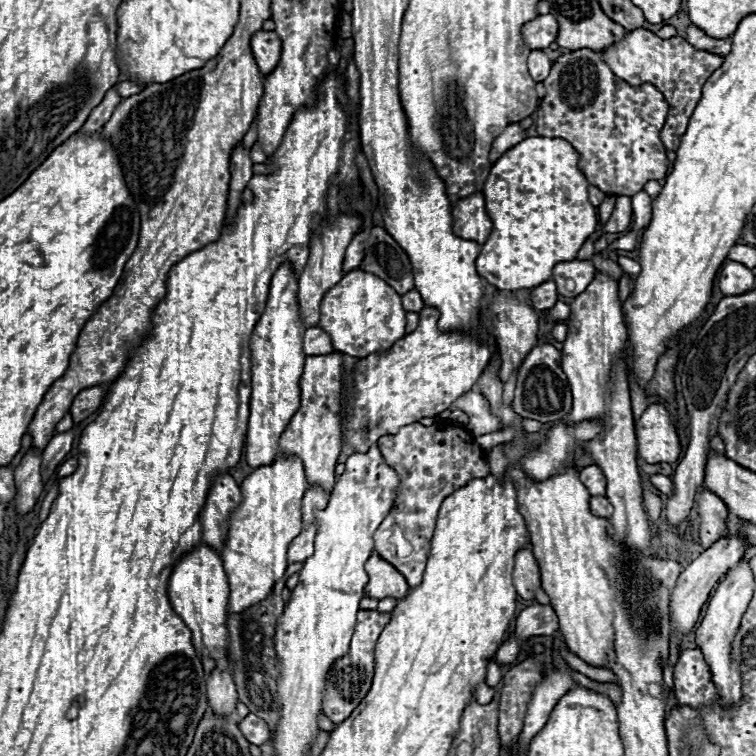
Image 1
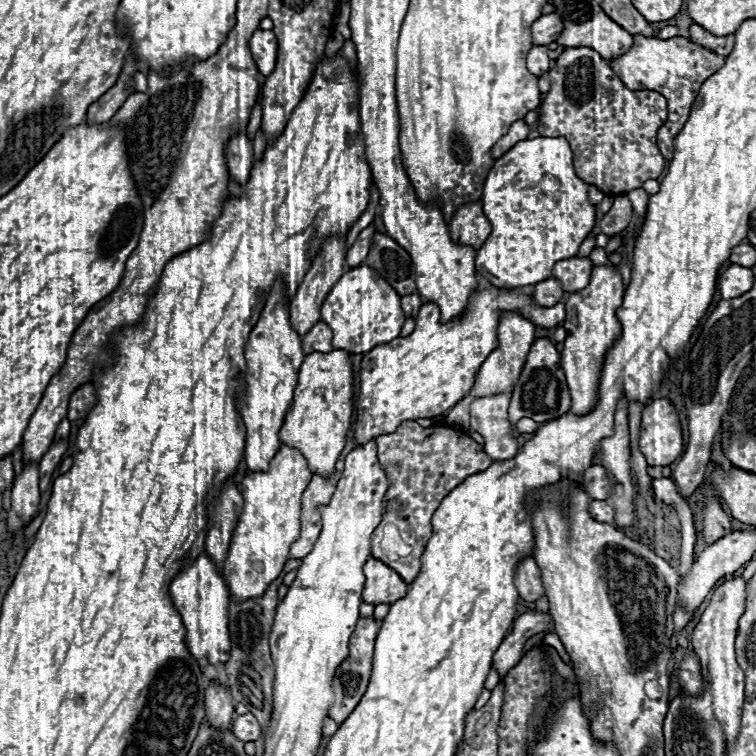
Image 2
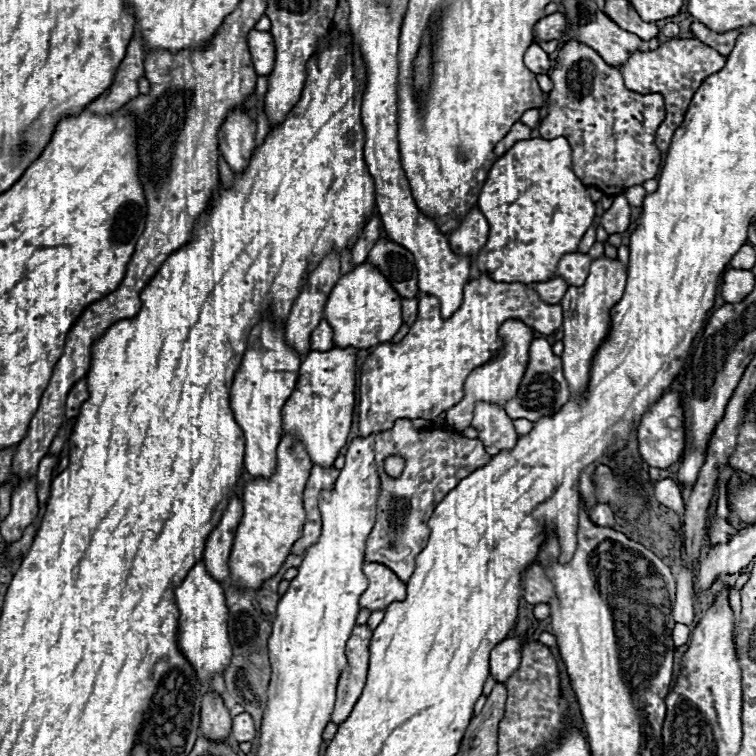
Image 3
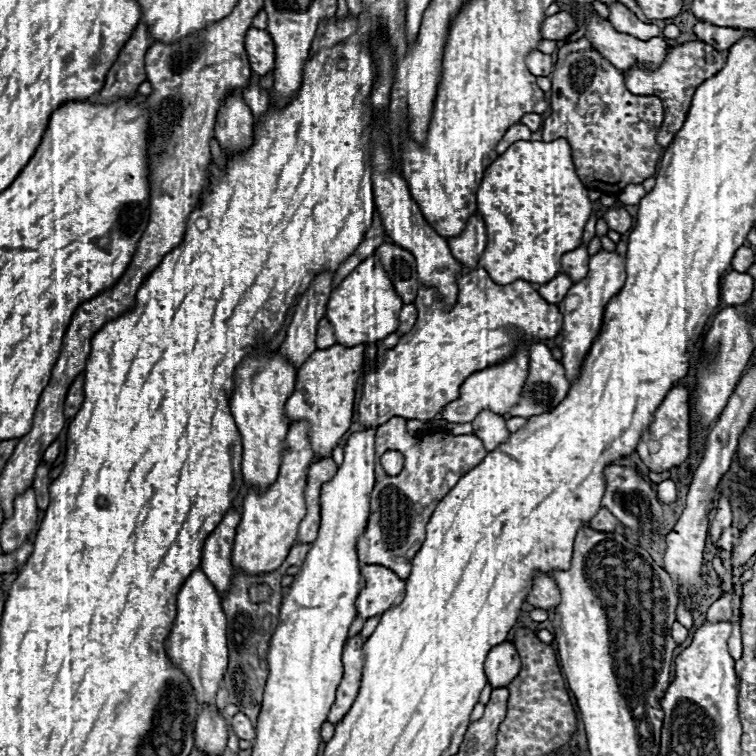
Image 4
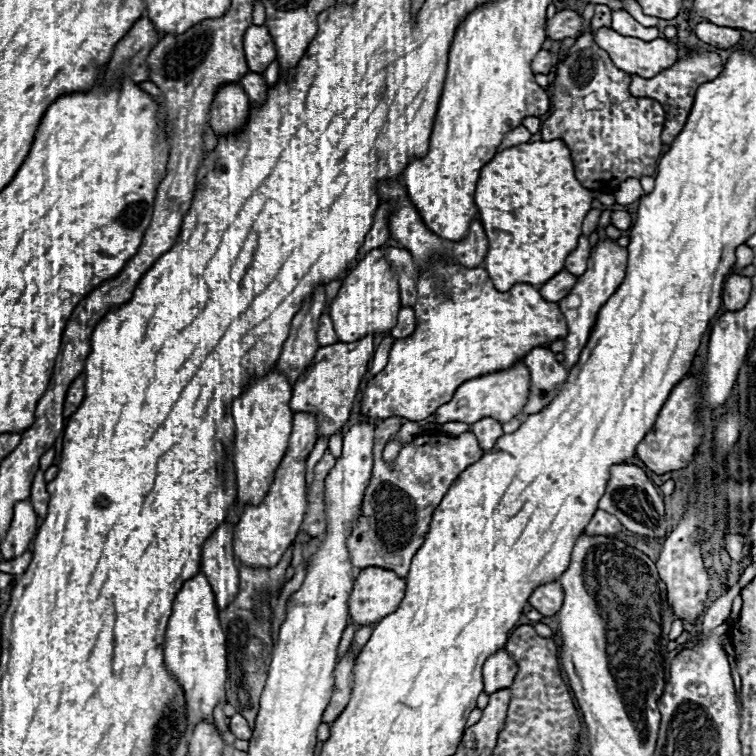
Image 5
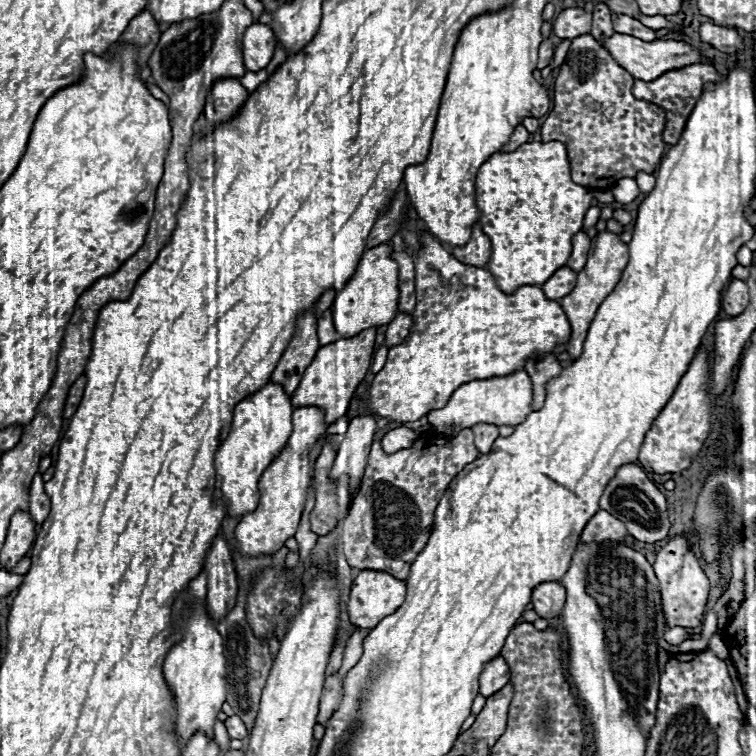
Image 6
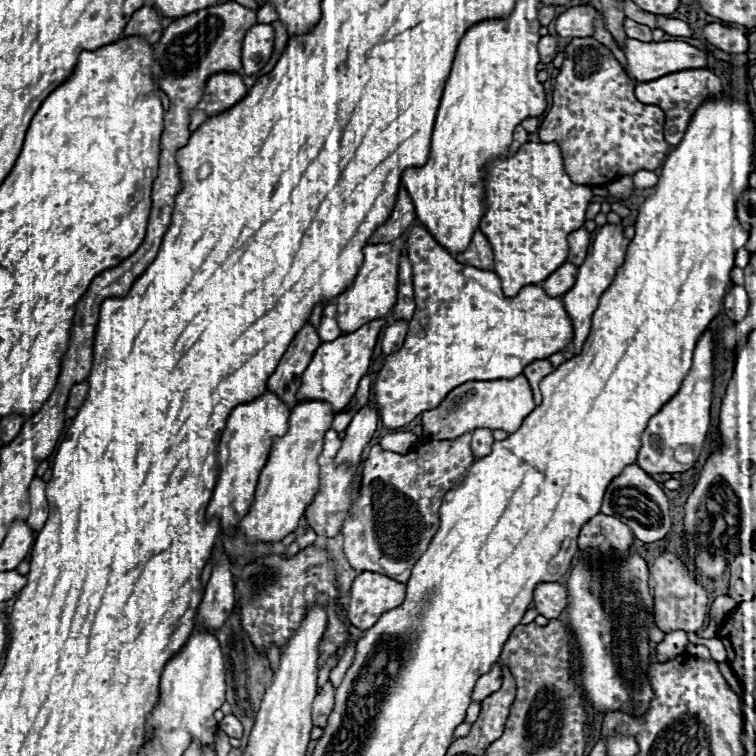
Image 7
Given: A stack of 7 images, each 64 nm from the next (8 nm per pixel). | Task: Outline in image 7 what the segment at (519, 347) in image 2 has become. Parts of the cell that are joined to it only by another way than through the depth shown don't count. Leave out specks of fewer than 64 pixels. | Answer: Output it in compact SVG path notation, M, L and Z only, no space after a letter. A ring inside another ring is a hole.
M520 374L512 380L470 380L456 386L440 406L426 410L422 414L422 434L418 442L434 442L434 440L454 440L462 434L474 432L476 428L488 430L504 430L508 434L520 428L520 420L532 412L534 400L528 380Z

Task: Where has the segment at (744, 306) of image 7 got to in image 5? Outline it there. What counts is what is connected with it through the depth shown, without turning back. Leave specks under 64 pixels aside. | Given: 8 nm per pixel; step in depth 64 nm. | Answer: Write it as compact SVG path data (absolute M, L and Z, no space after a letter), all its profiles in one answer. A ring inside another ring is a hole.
M730 274L724 284L724 292L722 292L724 308L730 312L740 310L740 308L744 308L748 298L750 298L750 278Z

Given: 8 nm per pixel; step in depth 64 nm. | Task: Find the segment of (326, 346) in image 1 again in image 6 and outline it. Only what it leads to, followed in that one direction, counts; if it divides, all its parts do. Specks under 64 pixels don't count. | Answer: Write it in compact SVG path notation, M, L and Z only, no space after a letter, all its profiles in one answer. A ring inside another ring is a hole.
M328 308L322 318L318 320L318 338L320 338L320 344L330 344L330 342L336 342L342 338L342 334L336 332L334 328L334 322L332 322L332 308Z

